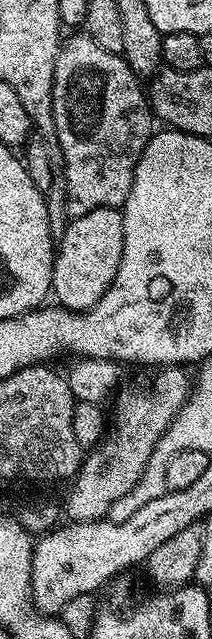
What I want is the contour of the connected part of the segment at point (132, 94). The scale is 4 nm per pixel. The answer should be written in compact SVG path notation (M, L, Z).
M73 34L70 36L73 37L70 40L68 37L62 43L60 50L57 52L57 61L55 62L55 74L53 75L53 121L57 127L57 141L65 159L63 165L63 171L65 171L65 192L69 195L65 200L65 208L69 211L68 215L70 217L75 217L91 214L91 210L99 210L100 208L120 209L124 205L125 199L129 197L131 182L135 178L135 166L139 162L147 142L155 135L155 127L153 128L155 117L150 109L147 92L143 87L142 81L129 69L129 64L124 56L111 50L103 50L103 46L99 46L99 42L95 42L90 36L84 34Z

